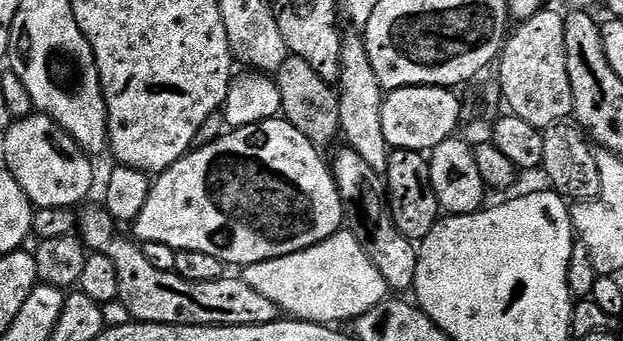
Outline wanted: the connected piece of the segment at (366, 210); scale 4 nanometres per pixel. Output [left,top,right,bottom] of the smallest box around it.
[332,155,418,294]

